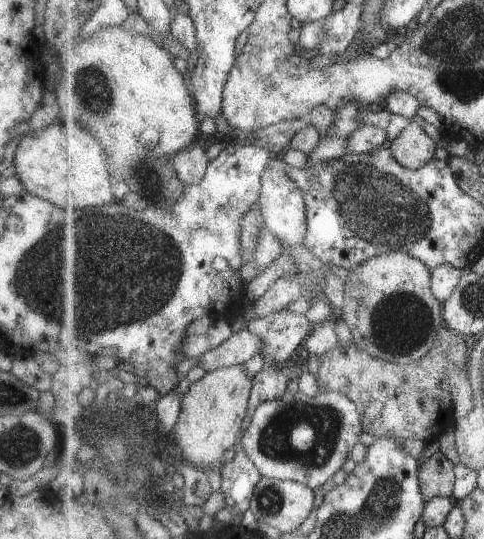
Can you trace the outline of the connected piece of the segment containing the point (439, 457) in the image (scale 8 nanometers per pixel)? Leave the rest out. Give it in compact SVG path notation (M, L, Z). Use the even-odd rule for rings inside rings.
M438 451L421 464L419 477L426 503L436 496L453 498L457 480L455 466L444 453Z

